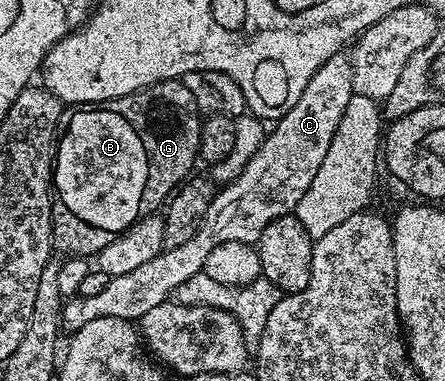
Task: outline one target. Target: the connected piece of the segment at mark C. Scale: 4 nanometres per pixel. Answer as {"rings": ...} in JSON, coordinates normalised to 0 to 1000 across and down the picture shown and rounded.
{"rings":[[[784,142],[737,150],[737,160],[710,181],[701,213],[692,213],[692,234],[674,244],[674,265],[665,265],[665,276],[656,276],[656,286],[604,336],[575,412],[566,412],[542,454],[483,509],[467,538],[467,559],[438,593],[431,622],[422,622],[413,643],[364,656],[342,675],[342,685],[324,685],[324,696],[297,706],[297,717],[249,727],[243,748],[209,780],[173,772],[151,782],[139,801],[137,856],[164,874],[222,832],[317,843],[333,811],[375,793],[398,753],[454,722],[458,685],[467,685],[485,643],[503,643],[503,633],[578,640],[584,612],[593,612],[604,585],[667,556],[674,517],[692,507],[701,465],[719,454],[719,433],[737,404],[737,381],[746,381],[764,307],[773,307],[773,286],[789,278],[796,257]]]}

